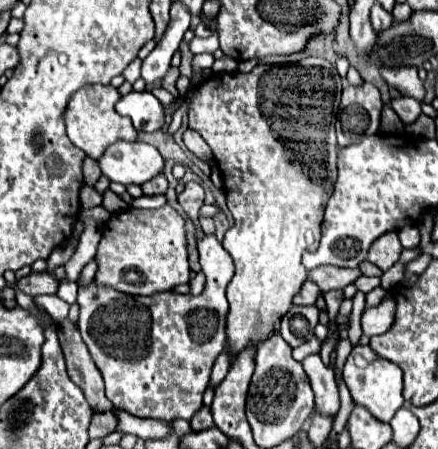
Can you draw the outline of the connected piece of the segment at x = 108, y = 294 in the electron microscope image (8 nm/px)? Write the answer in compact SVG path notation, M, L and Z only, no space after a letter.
M205 235L197 247L201 271L205 273L205 291L197 297L179 295L173 291L149 297L133 297L111 287L99 287L95 283L79 287L77 303L81 307L81 315L77 327L91 353L91 359L103 375L107 399L113 403L113 407L123 409L135 417L157 421L173 421L181 417L189 421L203 405L203 391L211 379L213 363L225 347L225 315L229 313L225 289L233 279L233 259L215 235Z

